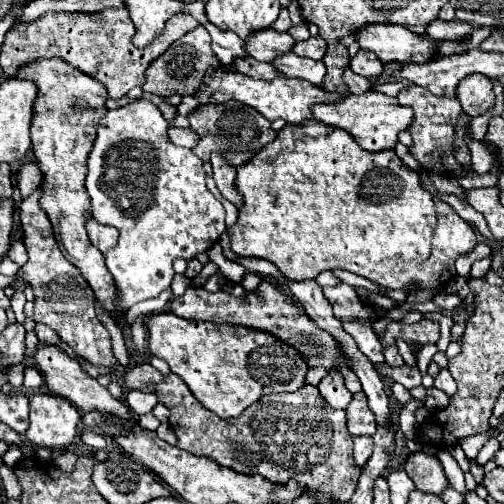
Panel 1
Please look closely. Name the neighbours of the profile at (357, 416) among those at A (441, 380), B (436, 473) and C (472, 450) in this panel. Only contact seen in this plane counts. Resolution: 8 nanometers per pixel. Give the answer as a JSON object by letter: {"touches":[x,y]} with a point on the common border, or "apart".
{"A":"apart","B":"apart","C":"apart"}

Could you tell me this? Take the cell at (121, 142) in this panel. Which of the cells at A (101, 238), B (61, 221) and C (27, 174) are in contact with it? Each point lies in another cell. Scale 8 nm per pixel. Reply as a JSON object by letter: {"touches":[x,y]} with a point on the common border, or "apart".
{"A":{"touches":[112,226]},"B":{"touches":[86,166]},"C":"apart"}

